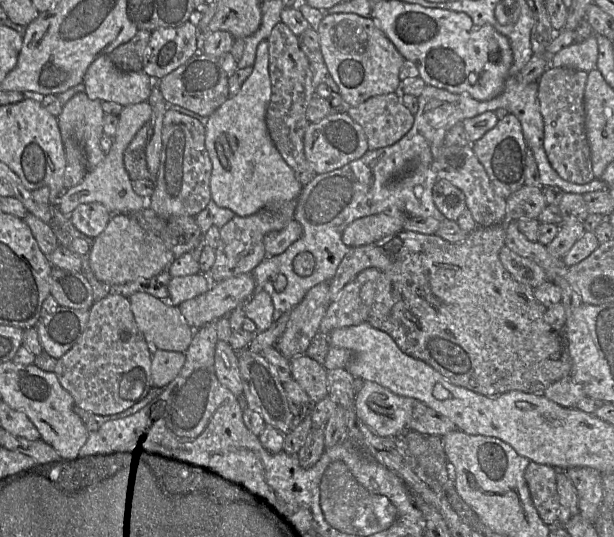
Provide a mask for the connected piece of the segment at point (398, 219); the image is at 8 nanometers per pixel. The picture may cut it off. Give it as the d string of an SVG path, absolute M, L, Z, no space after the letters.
M398 209L360 217L344 229L342 241L349 248L368 245L403 230L407 217L407 214Z

